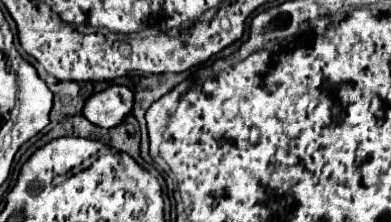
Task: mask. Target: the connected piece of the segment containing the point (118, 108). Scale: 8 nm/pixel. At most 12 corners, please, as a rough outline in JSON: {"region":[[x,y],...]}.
{"region":[[111,85],[93,95],[83,115],[117,127],[133,109],[133,93]]}

